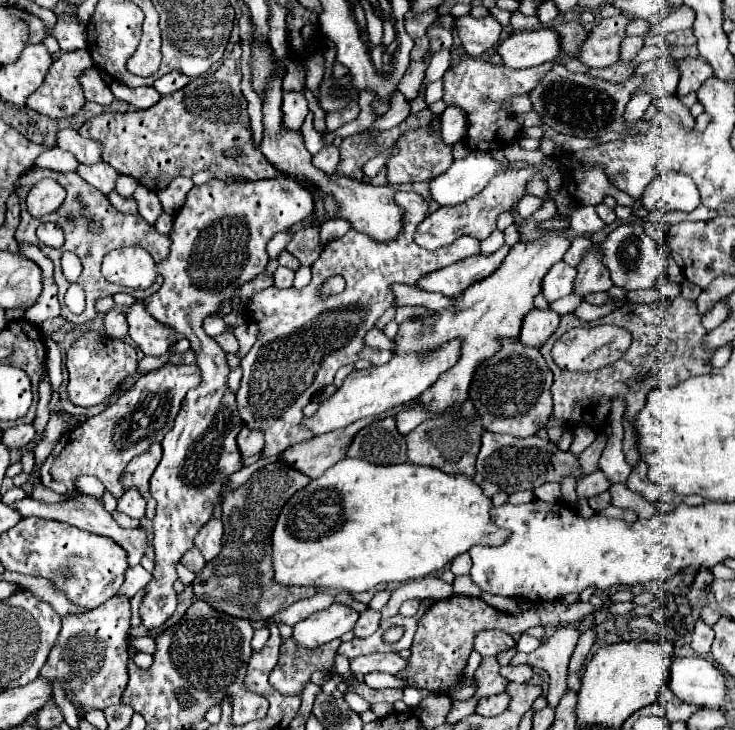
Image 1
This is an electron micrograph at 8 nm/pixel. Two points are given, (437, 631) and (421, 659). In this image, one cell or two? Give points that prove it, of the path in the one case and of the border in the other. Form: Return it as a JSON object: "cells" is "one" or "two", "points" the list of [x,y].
{"cells":"one","points":[[423,645]]}

